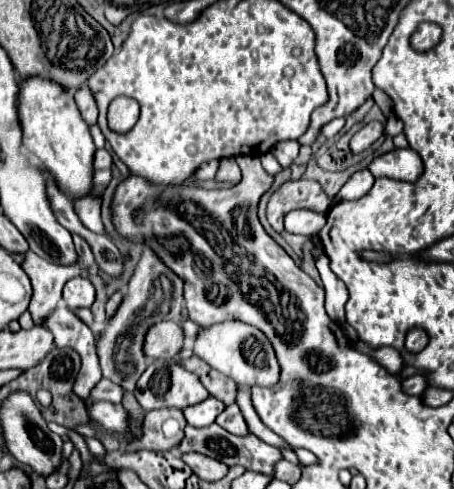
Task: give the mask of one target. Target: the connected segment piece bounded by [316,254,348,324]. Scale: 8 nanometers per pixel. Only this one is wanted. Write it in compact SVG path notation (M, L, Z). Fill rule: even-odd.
M322 254L316 260L316 268L320 272L320 280L326 290L326 312L334 322L344 324L344 320L346 320L344 318L344 304L348 300L348 290L346 290L344 282L330 270L330 260L326 254Z

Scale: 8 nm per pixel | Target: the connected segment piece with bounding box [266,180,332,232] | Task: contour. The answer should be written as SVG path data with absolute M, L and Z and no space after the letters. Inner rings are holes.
M292 180L280 186L280 190L268 202L268 220L276 232L284 230L284 216L292 210L306 208L314 212L328 212L330 198L314 180Z

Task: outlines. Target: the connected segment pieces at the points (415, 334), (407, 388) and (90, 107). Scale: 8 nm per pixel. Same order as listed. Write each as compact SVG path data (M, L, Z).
M413 328L408 331L405 339L405 347L409 352L418 353L428 343L428 335L426 332L419 328Z
M422 374L410 376L402 382L402 390L406 394L414 394L414 396L420 396L426 390L426 386L428 386L428 382L426 382L426 376L422 376Z
M82 84L76 92L74 92L74 98L76 98L76 104L82 112L82 118L86 120L88 126L96 124L96 118L98 118L98 106L96 106L96 100L92 96L92 90L88 88L88 84Z

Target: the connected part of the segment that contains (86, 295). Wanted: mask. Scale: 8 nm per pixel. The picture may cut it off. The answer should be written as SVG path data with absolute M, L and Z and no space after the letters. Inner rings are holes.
M76 276L64 286L64 302L70 310L74 308L90 308L94 302L94 286L86 276Z

